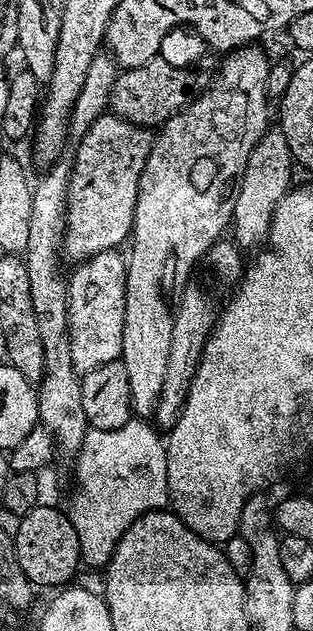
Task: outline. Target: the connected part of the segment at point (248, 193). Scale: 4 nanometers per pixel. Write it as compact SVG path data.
M280 129L265 131L263 137L259 137L255 149L251 149L251 157L247 157L247 169L241 178L241 186L237 189L237 197L233 200L231 235L238 247L257 249L264 244L265 238L269 236L275 209L294 182L293 170L295 164L287 145L287 137Z

